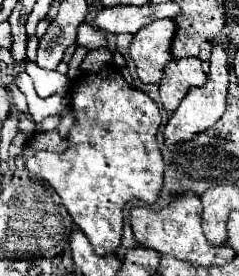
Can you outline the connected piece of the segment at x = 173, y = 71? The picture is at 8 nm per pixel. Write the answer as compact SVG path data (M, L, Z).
M197 57L187 59L171 59L163 67L163 79L159 83L161 103L169 113L177 109L181 99L185 97L191 85L205 85L205 73L201 61Z

